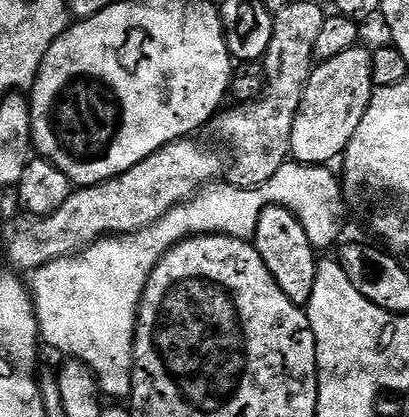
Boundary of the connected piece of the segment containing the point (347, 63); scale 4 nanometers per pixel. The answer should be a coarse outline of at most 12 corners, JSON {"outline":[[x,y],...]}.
{"outline":[[372,51],[317,62],[291,158],[335,164],[370,105]]}

